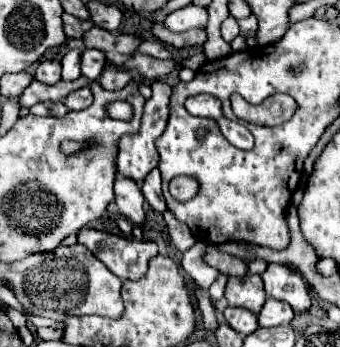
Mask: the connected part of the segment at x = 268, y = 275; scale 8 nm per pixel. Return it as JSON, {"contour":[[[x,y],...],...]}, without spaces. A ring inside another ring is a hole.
{"contour":[[[269,263],[263,273],[263,283],[265,283],[265,291],[269,297],[287,301],[295,313],[309,309],[311,297],[309,297],[307,285],[303,283],[301,275],[293,271],[291,267]]]}

